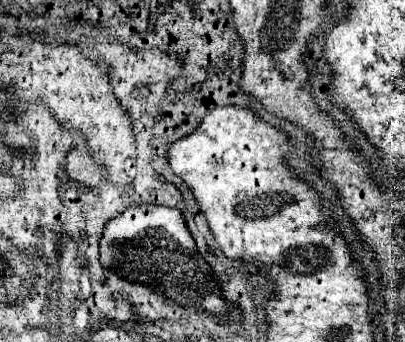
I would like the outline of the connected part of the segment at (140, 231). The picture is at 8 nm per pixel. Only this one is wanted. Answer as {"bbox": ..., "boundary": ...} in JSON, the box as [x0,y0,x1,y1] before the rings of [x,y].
{"bbox":[98,204,244,326],"boundary":[[[132,204],[122,214],[106,222],[102,238],[98,240],[98,248],[104,268],[118,272],[118,276],[134,284],[146,284],[154,288],[154,292],[174,304],[202,308],[202,312],[210,314],[220,326],[244,320],[242,308],[222,296],[222,288],[218,288],[214,270],[198,252],[186,218],[178,208],[160,204]]]}

